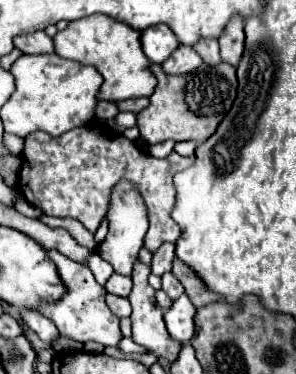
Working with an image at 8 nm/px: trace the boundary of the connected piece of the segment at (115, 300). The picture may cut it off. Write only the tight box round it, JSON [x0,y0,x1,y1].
[107,294,131,318]

